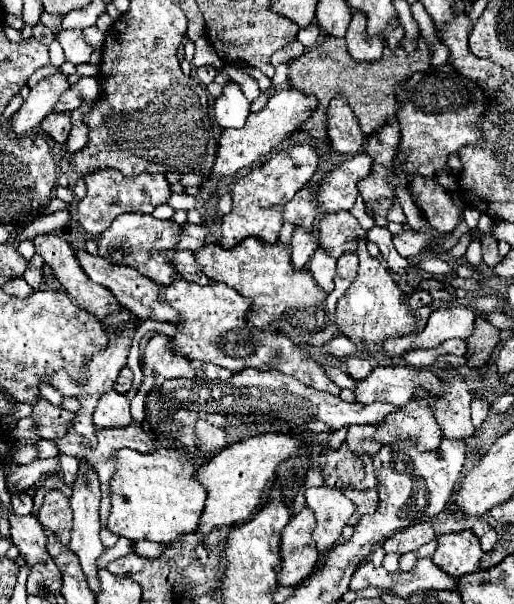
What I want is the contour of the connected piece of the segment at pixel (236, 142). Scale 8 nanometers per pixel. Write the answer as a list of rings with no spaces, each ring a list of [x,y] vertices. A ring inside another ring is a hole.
[[[281,89],[281,91],[275,91],[267,105],[259,111],[259,113],[251,113],[245,121],[245,127],[241,129],[225,129],[221,133],[221,139],[219,139],[219,147],[217,147],[217,159],[215,159],[215,165],[211,169],[209,175],[203,175],[203,173],[183,173],[181,175],[181,185],[193,185],[193,187],[199,187],[205,179],[219,179],[223,175],[233,175],[237,173],[241,167],[249,167],[251,163],[259,161],[263,155],[269,153],[269,149],[287,139],[301,123],[303,119],[309,119],[309,115],[315,111],[317,99],[297,91],[297,89]]]

